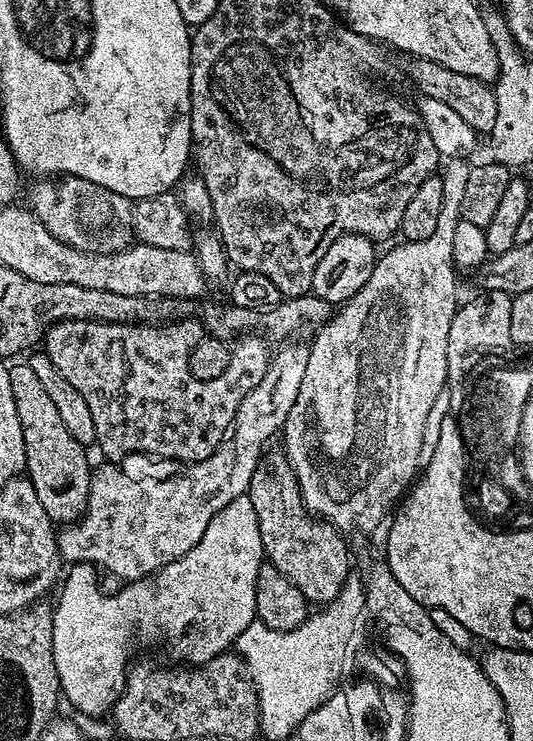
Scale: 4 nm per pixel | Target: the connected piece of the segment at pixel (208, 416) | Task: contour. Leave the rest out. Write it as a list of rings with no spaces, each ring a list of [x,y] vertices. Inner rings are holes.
[[[185,318],[155,324],[59,320],[44,333],[43,355],[48,356],[50,362],[54,362],[54,370],[58,370],[58,374],[62,374],[62,378],[66,378],[66,382],[70,382],[70,386],[86,398],[86,406],[90,406],[90,414],[94,418],[95,447],[100,448],[105,461],[119,462],[125,456],[137,454],[185,462],[205,460],[223,442],[242,398],[246,398],[246,394],[262,382],[268,369],[270,344],[259,334],[245,334],[231,345],[230,362],[217,378],[194,378],[190,374],[189,356],[206,330],[199,319]]]

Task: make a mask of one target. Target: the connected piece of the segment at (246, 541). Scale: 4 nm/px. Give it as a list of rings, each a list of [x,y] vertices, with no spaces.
[[[245,494],[222,506],[222,510],[210,518],[210,526],[206,526],[206,534],[198,538],[198,546],[194,546],[194,550],[162,566],[155,575],[125,583],[113,596],[107,596],[100,589],[100,580],[96,577],[98,572],[93,565],[72,564],[65,576],[63,573],[60,597],[54,600],[52,614],[52,653],[63,699],[69,700],[84,718],[100,718],[103,712],[111,713],[112,705],[124,690],[128,647],[135,636],[165,640],[169,650],[180,659],[177,661],[188,666],[205,664],[229,651],[242,630],[257,620],[258,570],[265,562],[258,514],[254,514],[254,502],[250,502]]]

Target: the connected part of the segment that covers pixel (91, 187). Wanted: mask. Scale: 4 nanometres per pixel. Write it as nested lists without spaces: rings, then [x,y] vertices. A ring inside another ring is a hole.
[[[77,176],[40,178],[35,183],[28,192],[27,207],[59,241],[94,254],[120,252],[133,243],[134,204],[122,194],[114,194],[114,190]]]

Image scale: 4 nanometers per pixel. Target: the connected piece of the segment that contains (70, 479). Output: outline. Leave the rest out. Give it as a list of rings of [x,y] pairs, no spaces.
[[[27,362],[9,363],[8,373],[14,406],[18,406],[18,422],[22,425],[27,478],[34,490],[38,490],[38,502],[42,502],[42,510],[46,510],[53,525],[67,526],[79,520],[88,504],[93,469],[88,468],[85,445],[78,443],[74,434],[62,426],[62,417],[49,392],[42,387],[42,381],[34,375]]]

